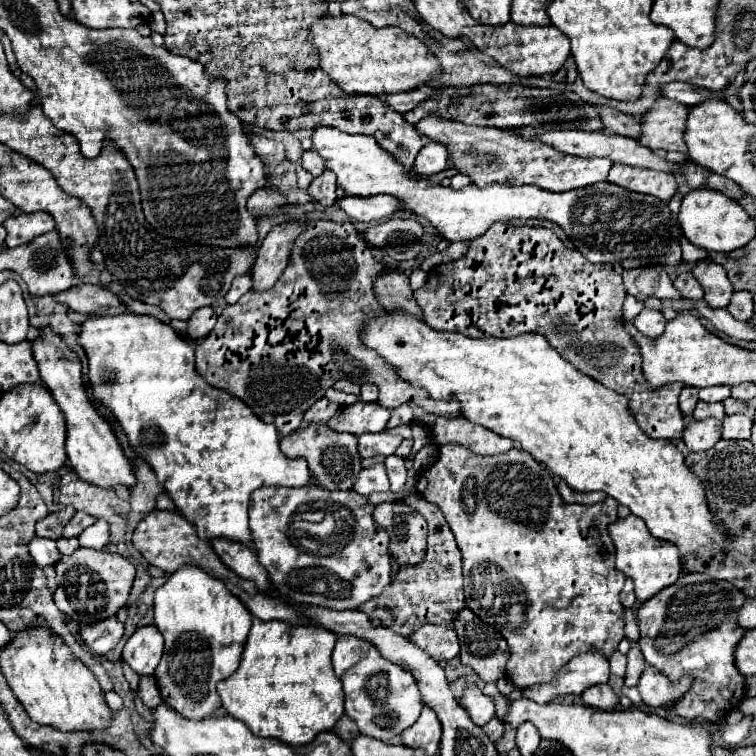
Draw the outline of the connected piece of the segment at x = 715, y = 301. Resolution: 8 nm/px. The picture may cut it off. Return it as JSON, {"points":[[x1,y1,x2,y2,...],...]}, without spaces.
{"points":[[698,260,692,266,694,278,704,288,704,300,714,308,726,308,730,302,730,294,734,292,728,274,722,264,712,260]]}

